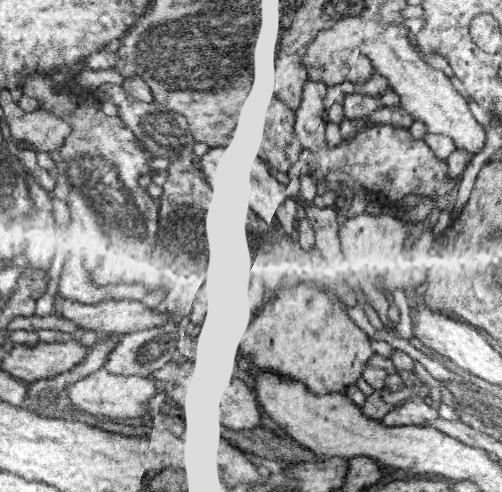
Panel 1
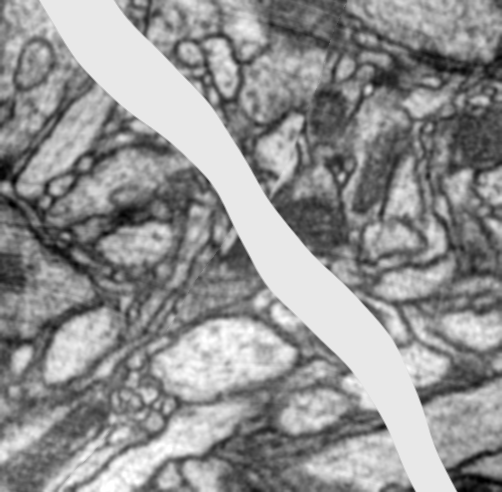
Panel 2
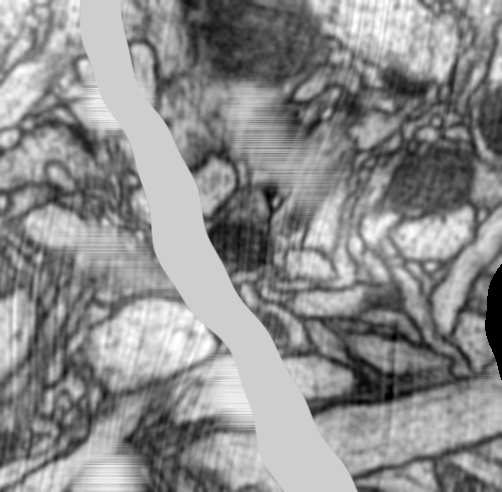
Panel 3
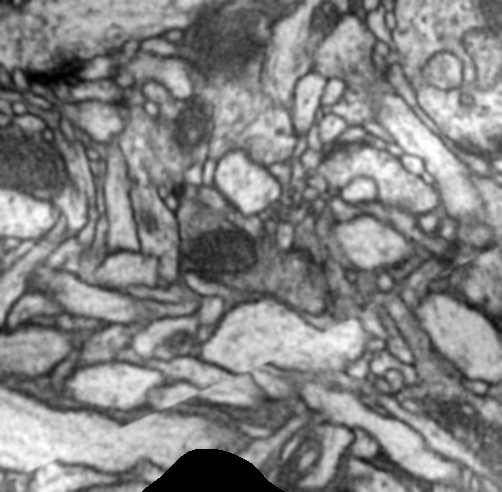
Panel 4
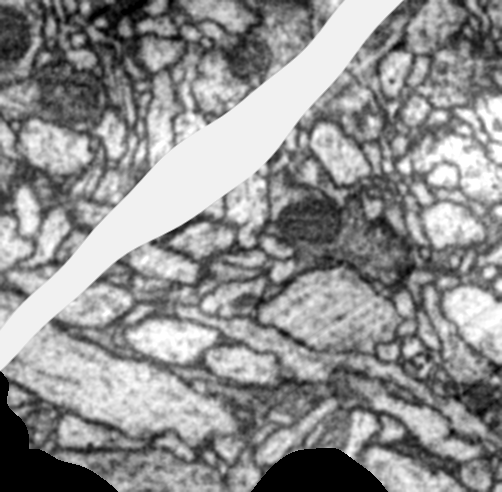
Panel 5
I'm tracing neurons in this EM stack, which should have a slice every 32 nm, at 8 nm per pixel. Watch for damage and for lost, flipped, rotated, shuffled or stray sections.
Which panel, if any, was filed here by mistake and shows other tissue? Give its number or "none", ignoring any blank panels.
none

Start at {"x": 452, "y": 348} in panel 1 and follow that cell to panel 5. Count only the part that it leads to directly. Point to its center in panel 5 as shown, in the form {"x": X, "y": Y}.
{"x": 493, "y": 329}

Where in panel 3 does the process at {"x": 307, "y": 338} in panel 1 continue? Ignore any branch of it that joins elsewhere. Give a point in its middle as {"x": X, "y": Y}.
{"x": 156, "y": 337}

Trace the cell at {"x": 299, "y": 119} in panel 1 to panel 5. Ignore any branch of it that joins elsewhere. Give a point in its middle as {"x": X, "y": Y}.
{"x": 394, "y": 68}

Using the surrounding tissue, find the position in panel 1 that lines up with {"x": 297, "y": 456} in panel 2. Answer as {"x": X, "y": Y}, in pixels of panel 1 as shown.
{"x": 234, "y": 448}

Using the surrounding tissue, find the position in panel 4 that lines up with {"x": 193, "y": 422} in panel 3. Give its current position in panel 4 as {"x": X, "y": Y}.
{"x": 235, "y": 407}

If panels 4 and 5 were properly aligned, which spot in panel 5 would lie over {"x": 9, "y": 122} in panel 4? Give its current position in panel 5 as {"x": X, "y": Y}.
{"x": 64, "y": 55}

